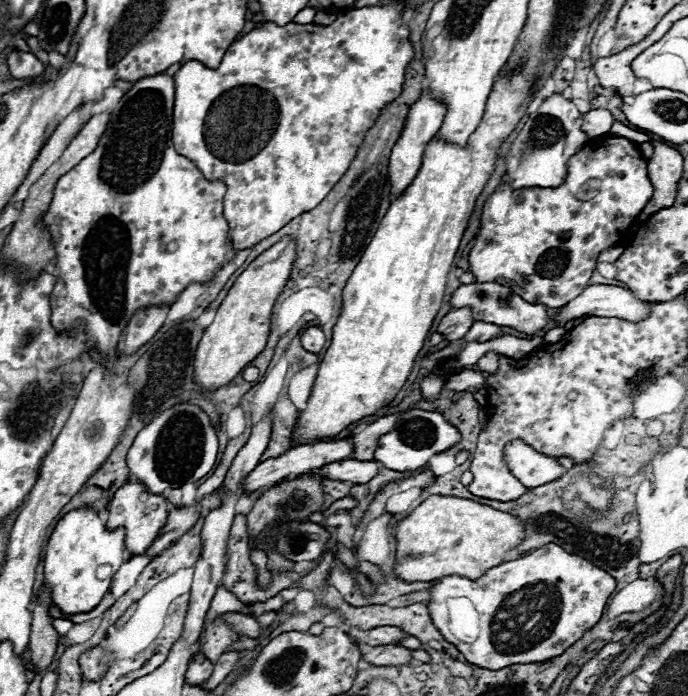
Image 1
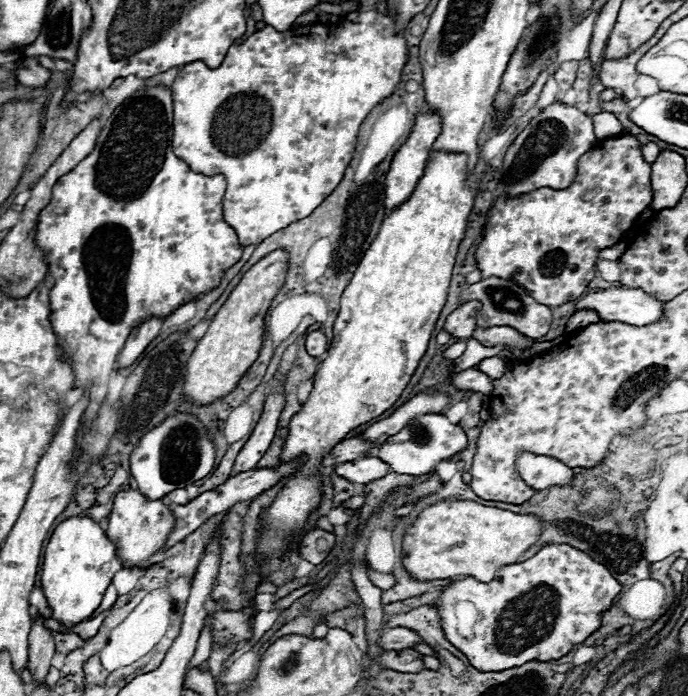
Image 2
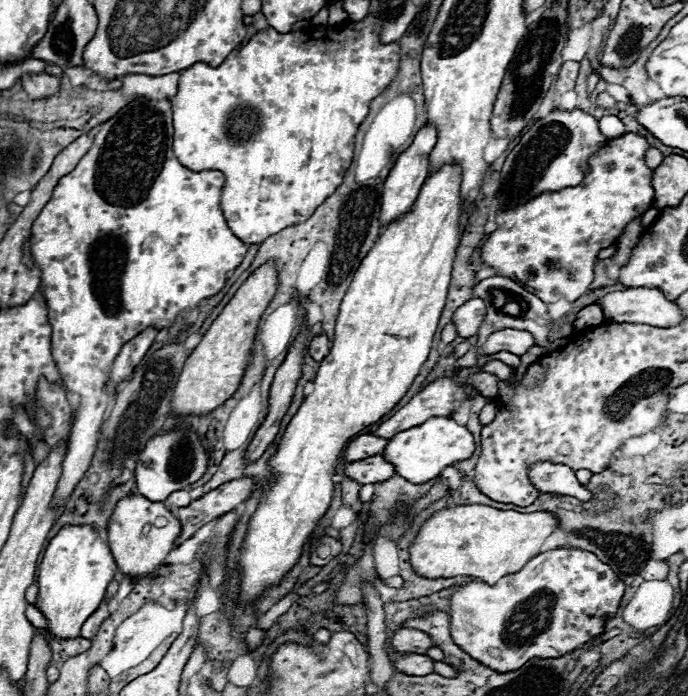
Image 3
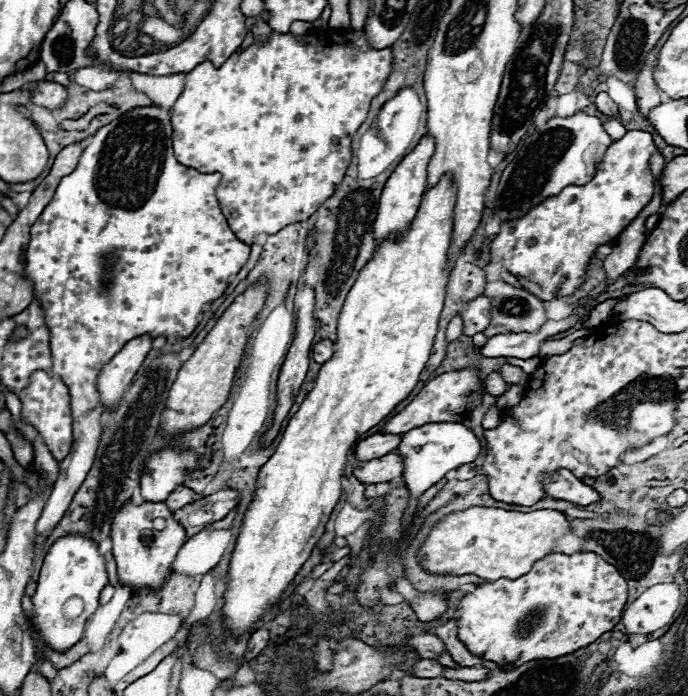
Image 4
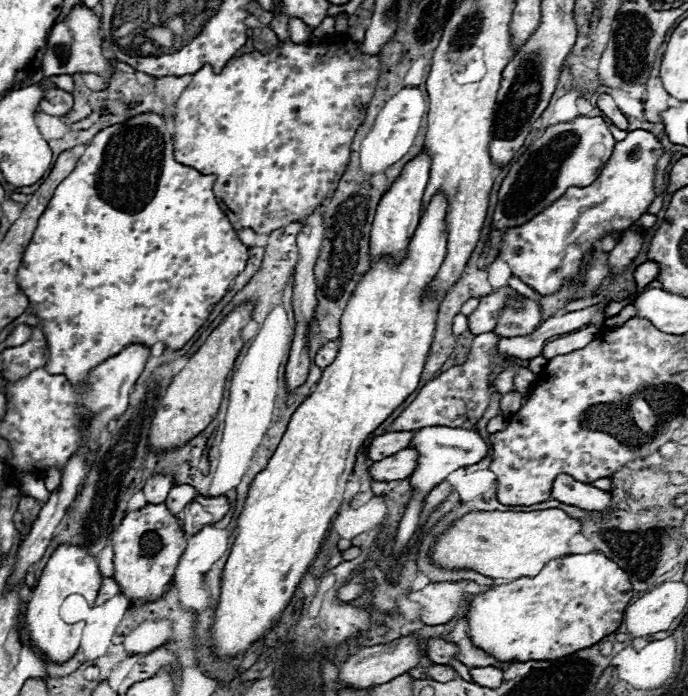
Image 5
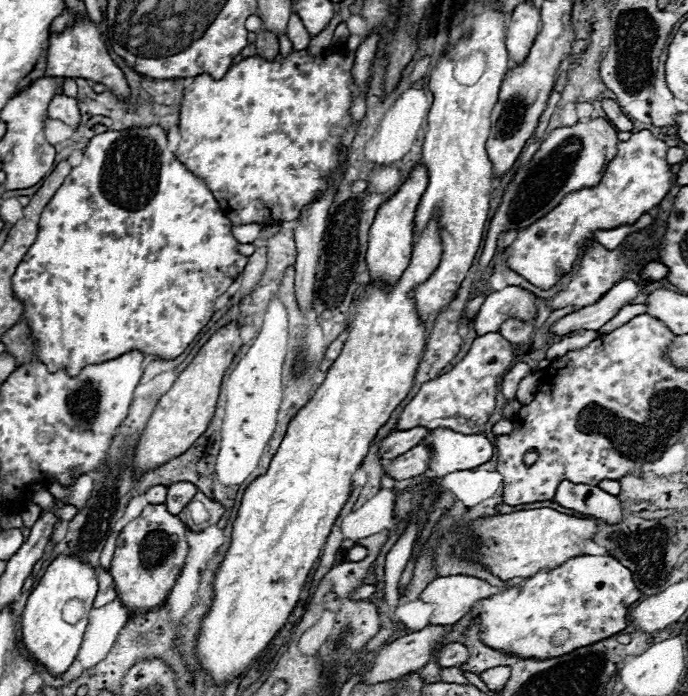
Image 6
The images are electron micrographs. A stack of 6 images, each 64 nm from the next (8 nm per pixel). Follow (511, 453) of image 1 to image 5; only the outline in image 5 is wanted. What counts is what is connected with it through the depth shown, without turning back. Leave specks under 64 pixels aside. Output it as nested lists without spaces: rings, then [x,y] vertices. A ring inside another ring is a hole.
[[[560,474],[552,484],[552,498],[570,506],[580,506],[582,510],[608,510],[610,494],[574,480],[568,474]]]

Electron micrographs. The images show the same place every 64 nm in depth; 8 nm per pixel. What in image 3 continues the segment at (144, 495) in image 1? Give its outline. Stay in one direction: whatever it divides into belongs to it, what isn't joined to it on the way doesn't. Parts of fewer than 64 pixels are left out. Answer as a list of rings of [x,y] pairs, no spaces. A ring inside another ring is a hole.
[[[130,494],[122,500],[118,500],[110,524],[108,524],[108,542],[114,554],[114,560],[118,568],[130,576],[130,578],[146,578],[152,576],[164,562],[166,554],[176,546],[174,540],[178,538],[180,524],[178,518],[162,504],[162,502],[150,502],[140,494]],[[156,518],[166,518],[166,526],[154,526]]]

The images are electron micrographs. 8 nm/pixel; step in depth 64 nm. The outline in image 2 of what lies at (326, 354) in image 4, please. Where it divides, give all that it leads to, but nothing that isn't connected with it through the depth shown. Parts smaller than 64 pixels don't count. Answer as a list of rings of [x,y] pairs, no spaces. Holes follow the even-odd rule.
[[[314,330],[310,334],[306,334],[306,350],[310,356],[322,356],[328,348],[328,342],[326,342],[326,336],[324,332],[320,330]]]

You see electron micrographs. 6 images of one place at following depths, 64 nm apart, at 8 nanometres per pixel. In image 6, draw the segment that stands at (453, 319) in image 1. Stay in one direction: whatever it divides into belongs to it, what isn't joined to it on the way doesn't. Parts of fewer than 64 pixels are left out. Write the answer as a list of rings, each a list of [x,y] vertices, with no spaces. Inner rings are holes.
[[[506,286],[504,290],[486,296],[472,324],[476,334],[482,336],[486,332],[498,332],[506,316],[518,316],[520,320],[530,320],[530,316],[536,316],[536,312],[538,312],[536,298],[528,294],[528,290],[522,290],[518,286]]]

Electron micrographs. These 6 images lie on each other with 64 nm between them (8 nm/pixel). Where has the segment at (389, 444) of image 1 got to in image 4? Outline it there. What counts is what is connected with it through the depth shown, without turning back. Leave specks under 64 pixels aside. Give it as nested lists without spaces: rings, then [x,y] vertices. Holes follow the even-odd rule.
[[[430,422],[430,424],[404,432],[402,440],[396,448],[396,454],[402,456],[402,462],[404,462],[402,478],[412,492],[410,506],[406,508],[406,512],[402,516],[402,526],[406,528],[406,526],[410,526],[410,520],[418,508],[418,496],[424,490],[428,490],[432,484],[436,484],[438,480],[442,480],[448,470],[474,462],[476,456],[480,454],[480,442],[470,428],[466,428],[458,422]]]

